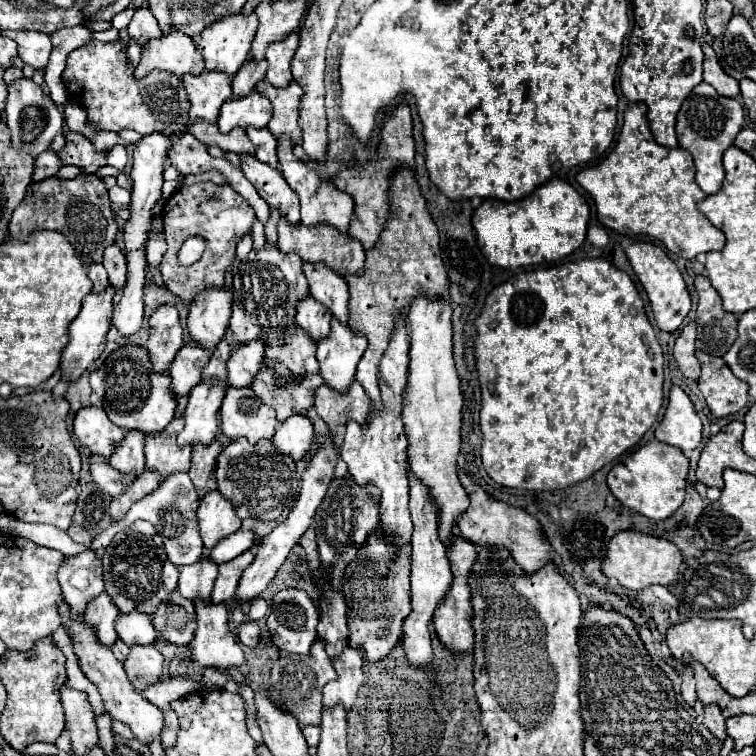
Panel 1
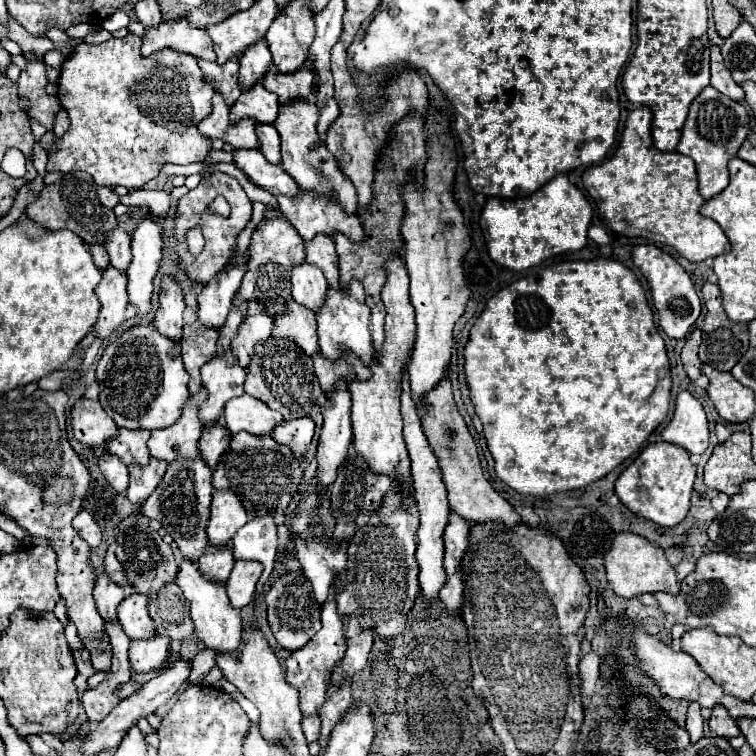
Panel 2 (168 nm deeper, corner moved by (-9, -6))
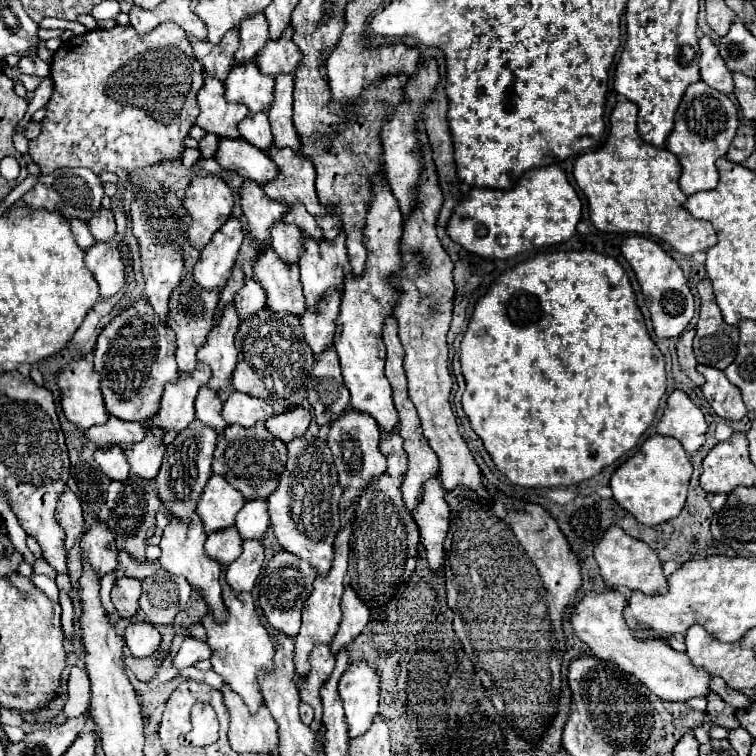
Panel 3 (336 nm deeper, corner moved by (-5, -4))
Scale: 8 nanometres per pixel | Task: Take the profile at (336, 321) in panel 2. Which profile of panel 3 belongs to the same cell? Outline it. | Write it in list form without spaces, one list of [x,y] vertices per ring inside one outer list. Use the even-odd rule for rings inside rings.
[[[339,224],[339,234],[333,242],[329,240],[311,240],[305,232],[303,232],[303,254],[299,258],[299,268],[301,268],[301,282],[303,282],[303,294],[307,300],[307,308],[315,310],[317,302],[321,300],[321,294],[331,288],[337,286],[339,290],[343,288],[343,280],[345,280],[345,272],[349,266],[349,256],[347,256],[347,248],[345,248],[345,236],[341,232],[341,224]]]

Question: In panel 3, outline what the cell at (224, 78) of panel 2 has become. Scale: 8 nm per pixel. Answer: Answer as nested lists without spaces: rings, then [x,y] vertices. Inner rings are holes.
[[[239,30],[227,32],[219,44],[211,44],[209,40],[195,40],[193,36],[189,36],[189,42],[205,72],[217,76],[219,80],[225,80],[235,62],[233,54],[239,48]]]

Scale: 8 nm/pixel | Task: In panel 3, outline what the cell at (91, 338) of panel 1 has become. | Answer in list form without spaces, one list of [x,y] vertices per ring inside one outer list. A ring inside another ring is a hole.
[[[95,242],[85,250],[85,264],[95,274],[99,282],[99,290],[103,300],[111,298],[125,284],[125,270],[121,262],[121,254],[115,244],[99,244]]]

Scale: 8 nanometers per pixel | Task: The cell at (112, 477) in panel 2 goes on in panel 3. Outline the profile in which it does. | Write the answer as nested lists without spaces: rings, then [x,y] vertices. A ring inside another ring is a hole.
[[[119,446],[99,448],[95,452],[95,462],[111,480],[125,480],[129,476],[129,464]]]

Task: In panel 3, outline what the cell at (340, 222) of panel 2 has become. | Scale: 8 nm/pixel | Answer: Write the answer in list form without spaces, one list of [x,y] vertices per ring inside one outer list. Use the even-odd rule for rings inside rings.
[[[271,144],[267,154],[279,168],[279,176],[261,186],[269,198],[283,200],[289,206],[293,206],[295,202],[303,202],[307,212],[313,216],[331,212],[317,198],[317,192],[313,186],[315,166],[311,164],[311,160],[303,158],[301,154],[297,154],[291,148],[279,150],[279,148],[275,148],[275,144]]]

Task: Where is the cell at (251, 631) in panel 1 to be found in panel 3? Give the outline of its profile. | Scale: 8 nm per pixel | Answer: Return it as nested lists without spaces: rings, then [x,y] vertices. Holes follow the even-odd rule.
[[[263,500],[245,502],[245,506],[239,510],[235,518],[235,526],[243,540],[261,540],[269,526],[267,502]]]

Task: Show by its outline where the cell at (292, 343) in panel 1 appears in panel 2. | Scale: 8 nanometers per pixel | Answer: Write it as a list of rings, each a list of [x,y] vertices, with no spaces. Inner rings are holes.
[[[289,300],[287,306],[289,306],[287,314],[275,320],[275,328],[273,328],[275,338],[293,342],[307,356],[315,356],[319,352],[319,338],[315,334],[315,312],[307,310],[295,300]]]

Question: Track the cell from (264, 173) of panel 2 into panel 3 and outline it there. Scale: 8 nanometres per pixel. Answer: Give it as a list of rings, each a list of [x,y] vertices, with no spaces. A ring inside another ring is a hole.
[[[219,140],[215,160],[221,164],[221,168],[231,170],[245,180],[253,180],[257,184],[265,184],[267,180],[273,180],[277,176],[275,162],[265,154],[259,152],[253,144],[247,144],[247,140]]]

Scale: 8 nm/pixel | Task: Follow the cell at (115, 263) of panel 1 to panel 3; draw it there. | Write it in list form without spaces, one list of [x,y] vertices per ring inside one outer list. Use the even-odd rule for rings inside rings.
[[[101,208],[99,212],[95,212],[95,216],[87,224],[89,224],[89,230],[95,236],[95,240],[113,242],[113,238],[115,238],[115,220],[113,220],[113,212],[109,208]]]

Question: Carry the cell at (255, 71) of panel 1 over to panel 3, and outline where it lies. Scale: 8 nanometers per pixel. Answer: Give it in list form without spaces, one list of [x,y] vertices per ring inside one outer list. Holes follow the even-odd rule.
[[[259,12],[259,16],[249,16],[247,20],[243,20],[243,24],[239,26],[239,38],[241,38],[241,46],[235,52],[235,62],[243,64],[255,58],[255,54],[265,46],[265,42],[269,40],[269,28],[267,28],[267,18]]]

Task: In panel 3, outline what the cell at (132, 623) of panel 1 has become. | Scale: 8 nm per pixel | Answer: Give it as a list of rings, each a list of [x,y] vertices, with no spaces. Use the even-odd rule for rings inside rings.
[[[121,576],[111,590],[111,602],[121,618],[133,618],[137,612],[137,600],[141,596],[141,580]]]

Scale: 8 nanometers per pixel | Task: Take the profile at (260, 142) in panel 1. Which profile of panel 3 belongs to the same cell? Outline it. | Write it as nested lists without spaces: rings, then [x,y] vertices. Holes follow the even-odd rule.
[[[249,112],[247,120],[239,122],[239,132],[241,138],[245,138],[247,142],[251,142],[261,150],[267,150],[271,146],[271,128],[265,112],[257,112],[257,114]]]

